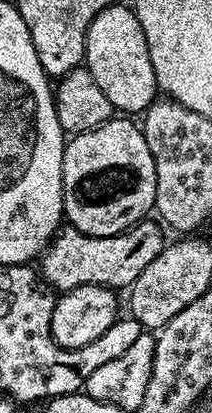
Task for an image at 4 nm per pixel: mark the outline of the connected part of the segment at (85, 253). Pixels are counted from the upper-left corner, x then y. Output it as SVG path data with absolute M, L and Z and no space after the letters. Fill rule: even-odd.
M139 220L128 230L111 236L89 236L75 228L63 227L40 257L41 279L59 293L71 292L76 286L129 289L136 282L136 278L140 278L140 270L144 270L144 266L148 266L152 258L162 253L163 229L157 223L154 225L152 220Z

